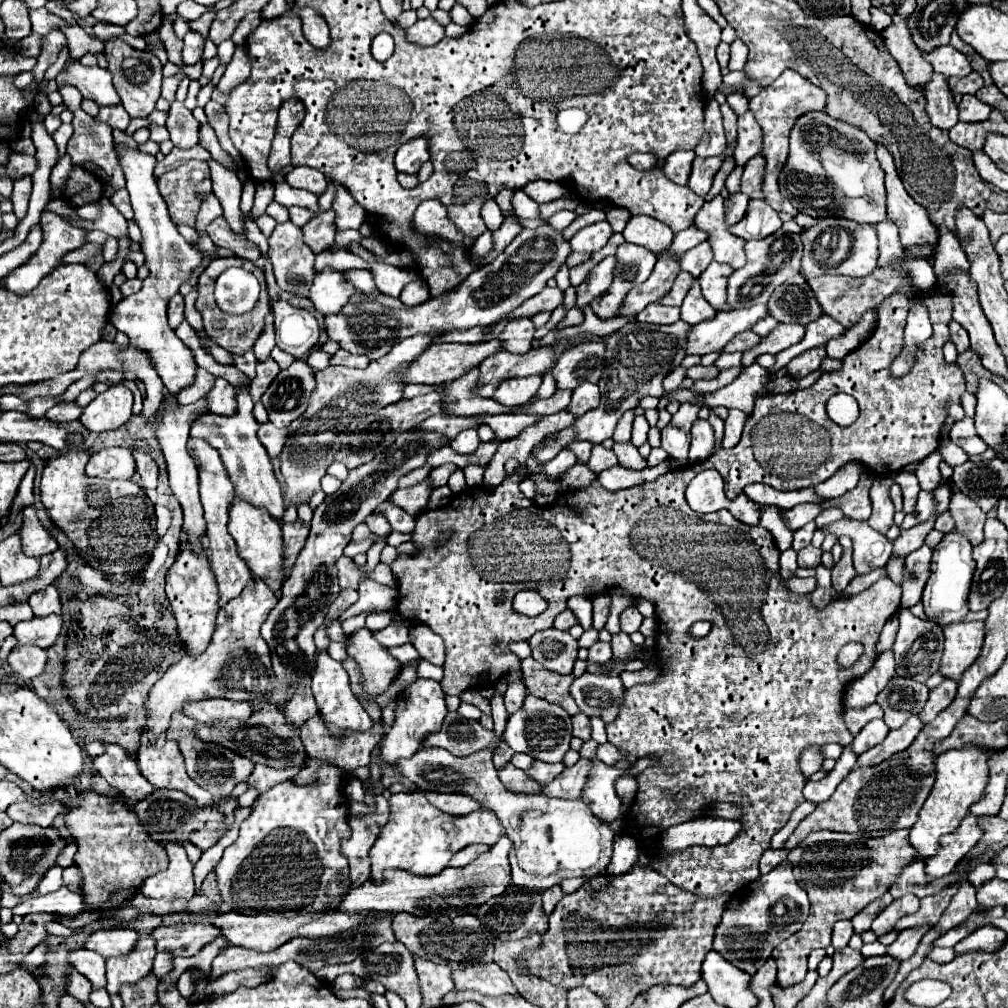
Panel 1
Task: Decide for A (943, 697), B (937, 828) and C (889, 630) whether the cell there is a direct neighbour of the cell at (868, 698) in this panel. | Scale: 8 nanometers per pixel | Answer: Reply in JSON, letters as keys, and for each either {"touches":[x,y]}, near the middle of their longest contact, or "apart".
{"A":"apart","B":"apart","C":{"touches":[884,650]}}

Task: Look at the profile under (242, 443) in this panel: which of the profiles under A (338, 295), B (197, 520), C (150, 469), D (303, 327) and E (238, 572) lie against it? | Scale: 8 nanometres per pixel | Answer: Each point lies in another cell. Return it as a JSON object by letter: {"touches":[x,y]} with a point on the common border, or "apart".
{"A":"apart","B":{"touches":[191,426]},"C":"apart","D":"apart","E":{"touches":[220,459]}}

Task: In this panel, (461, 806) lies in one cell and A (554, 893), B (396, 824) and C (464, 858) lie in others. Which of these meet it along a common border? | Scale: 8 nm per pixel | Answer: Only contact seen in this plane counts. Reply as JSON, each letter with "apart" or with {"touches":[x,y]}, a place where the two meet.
{"A":"apart","B":{"touches":[447,812]},"C":"apart"}

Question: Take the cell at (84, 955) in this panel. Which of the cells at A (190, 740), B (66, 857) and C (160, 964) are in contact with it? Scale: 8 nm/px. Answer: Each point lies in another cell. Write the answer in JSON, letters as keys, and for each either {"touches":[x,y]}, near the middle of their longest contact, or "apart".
{"A":"apart","B":"apart","C":"apart"}

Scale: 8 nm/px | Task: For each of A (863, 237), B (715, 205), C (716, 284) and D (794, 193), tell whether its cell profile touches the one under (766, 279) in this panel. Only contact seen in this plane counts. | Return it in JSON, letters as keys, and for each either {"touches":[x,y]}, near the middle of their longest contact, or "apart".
{"A":{"touches":[802,253]},"B":{"touches":[745,256]},"C":{"touches":[726,290]},"D":"apart"}

